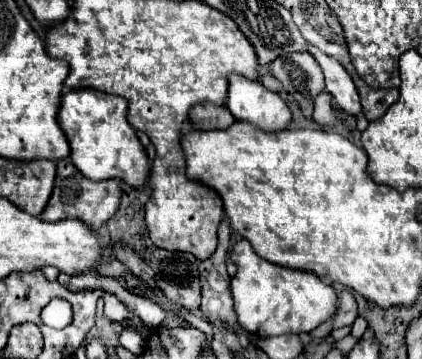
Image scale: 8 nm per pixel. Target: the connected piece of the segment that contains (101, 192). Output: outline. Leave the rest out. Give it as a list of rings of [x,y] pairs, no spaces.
[[[60,159],[56,163],[58,171],[56,171],[56,185],[52,191],[52,197],[46,205],[46,209],[42,211],[40,219],[54,223],[60,219],[82,219],[92,231],[98,231],[118,209],[120,205],[120,187],[116,179],[108,179],[108,181],[88,181],[72,163],[70,159]]]

